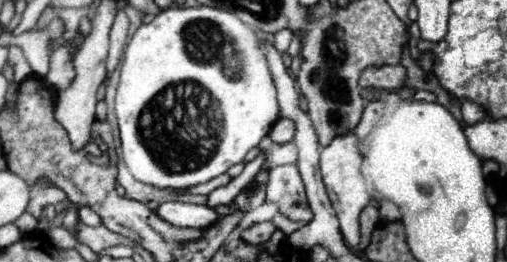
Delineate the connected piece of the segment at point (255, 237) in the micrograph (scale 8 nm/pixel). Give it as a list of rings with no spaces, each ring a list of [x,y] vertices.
[[[259,222],[259,224],[253,224],[251,228],[243,230],[241,238],[243,238],[247,244],[259,246],[259,244],[265,244],[265,242],[273,236],[273,232],[275,232],[273,222]]]

